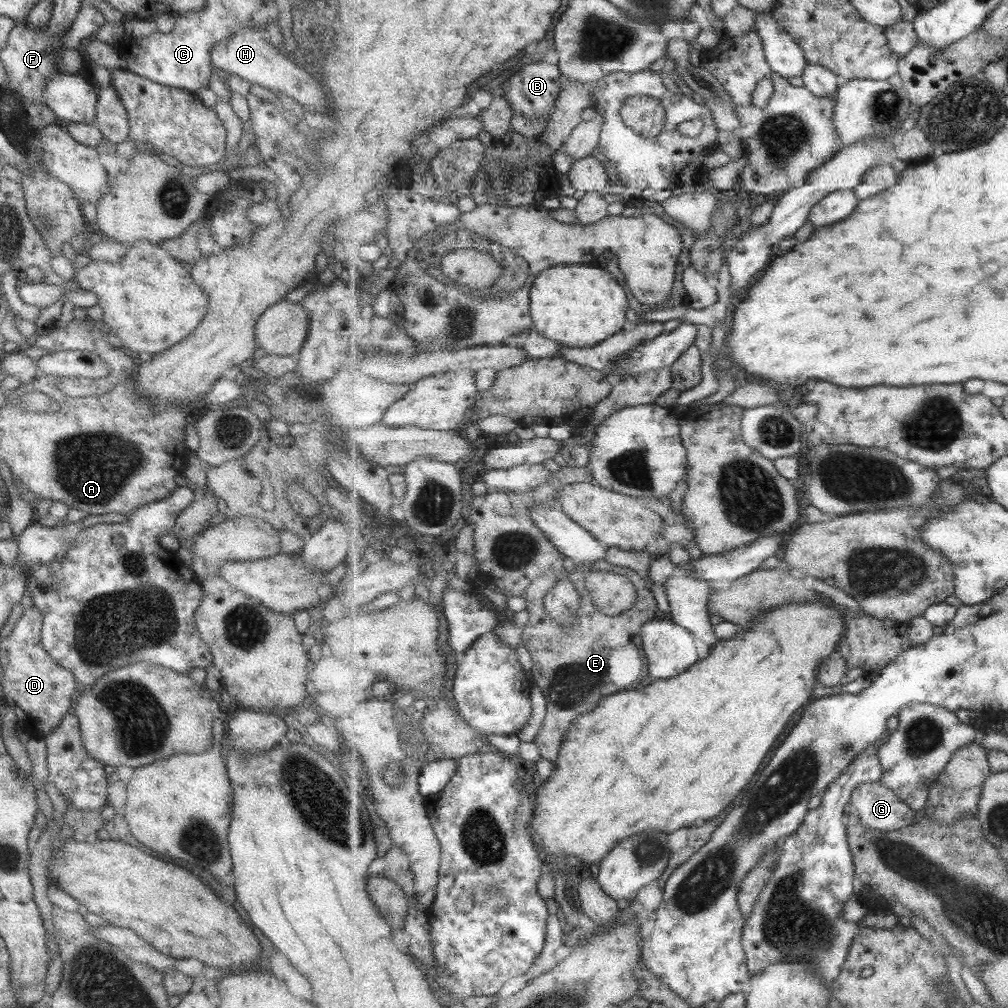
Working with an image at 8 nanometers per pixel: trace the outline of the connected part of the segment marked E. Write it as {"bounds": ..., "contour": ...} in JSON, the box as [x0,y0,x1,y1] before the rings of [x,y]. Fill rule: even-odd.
{"bounds":[521,559,658,765],"contour":[[[601,559],[593,565],[579,563],[567,571],[567,577],[545,575],[531,583],[526,592],[528,601],[526,611],[529,613],[529,619],[523,627],[521,636],[521,644],[533,658],[531,669],[533,683],[541,688],[547,697],[548,713],[543,728],[535,736],[534,742],[539,745],[542,757],[554,765],[559,760],[563,740],[573,720],[595,710],[607,696],[636,687],[646,674],[648,659],[642,629],[651,618],[654,618],[653,613],[658,610],[655,594],[645,586],[645,580],[635,570],[616,566]],[[593,568],[619,572],[629,581],[635,582],[637,586],[635,606],[617,616],[607,616],[599,608],[595,608],[595,604],[591,602],[591,593],[584,584],[585,574],[593,571]],[[567,578],[575,584],[583,598],[580,608],[573,612],[573,616],[577,616],[577,629],[573,629],[571,633],[559,627],[557,619],[549,618],[549,613],[545,609],[545,597],[549,591]]]}

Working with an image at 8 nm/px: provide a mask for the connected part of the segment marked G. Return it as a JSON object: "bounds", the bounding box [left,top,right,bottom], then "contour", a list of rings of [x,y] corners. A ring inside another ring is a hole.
{"bounds":[851,781,918,832],"contour":[[[883,781],[858,786],[851,804],[866,828],[882,832],[905,829],[916,822],[918,815]]]}

